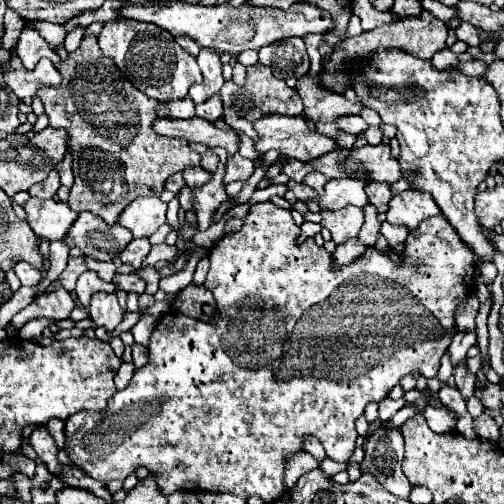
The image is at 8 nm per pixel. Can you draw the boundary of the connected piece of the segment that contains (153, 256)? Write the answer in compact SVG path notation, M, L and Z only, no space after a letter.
M167 244L153 246L153 248L151 248L151 252L145 256L145 260L143 260L141 268L155 266L155 264L157 264L157 262L161 262L161 260L169 262L169 260L173 260L173 258L175 258L175 254L177 254L177 248L175 248L175 246L167 246Z

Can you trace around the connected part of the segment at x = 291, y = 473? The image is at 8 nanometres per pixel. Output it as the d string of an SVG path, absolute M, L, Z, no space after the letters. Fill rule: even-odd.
M303 450L291 454L291 458L285 462L285 476L283 476L285 488L289 490L293 484L297 484L299 476L301 476L303 472L315 470L317 466L319 466L319 462L317 462L311 454L307 454L307 452L303 452Z

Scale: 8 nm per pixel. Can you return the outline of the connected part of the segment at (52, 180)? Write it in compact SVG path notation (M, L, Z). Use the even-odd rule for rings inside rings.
M51 170L49 176L47 176L43 182L35 184L33 188L29 188L29 194L35 196L35 198L41 198L41 200L49 200L49 198L55 196L55 192L57 192L59 186L61 186L61 182L59 182L59 174L57 174L55 170Z

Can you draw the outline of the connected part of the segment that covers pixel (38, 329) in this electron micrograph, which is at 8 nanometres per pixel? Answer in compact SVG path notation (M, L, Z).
M31 320L31 322L27 322L23 328L19 328L19 336L21 338L27 338L27 340L31 340L31 338L35 338L35 336L41 336L43 334L43 330L49 326L51 322L49 320Z

